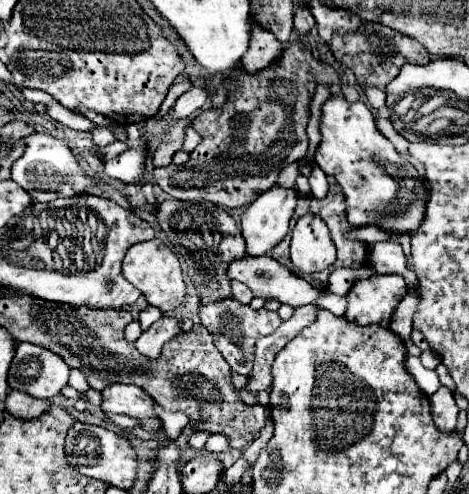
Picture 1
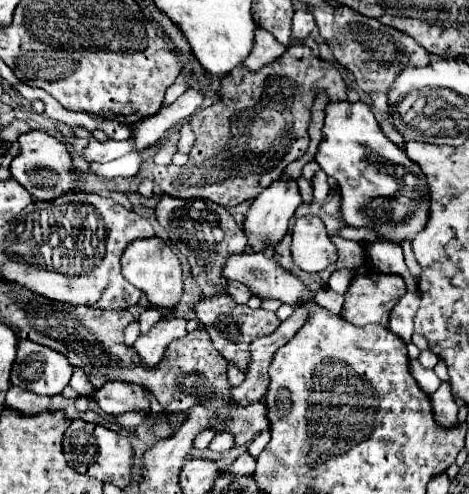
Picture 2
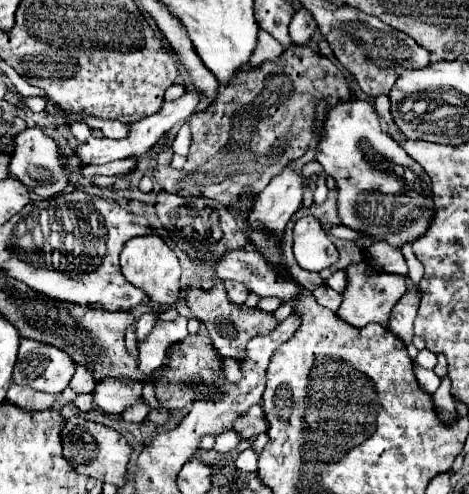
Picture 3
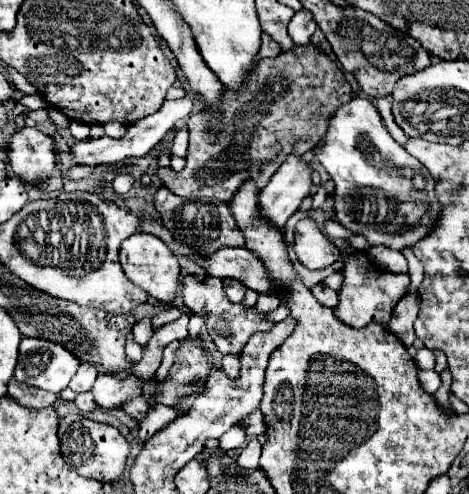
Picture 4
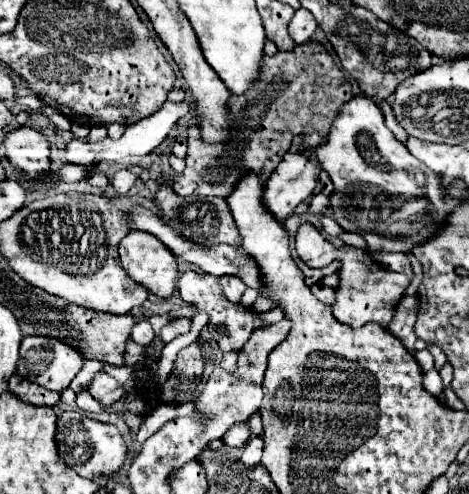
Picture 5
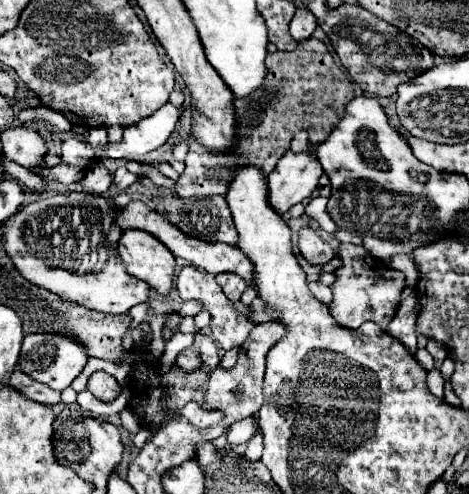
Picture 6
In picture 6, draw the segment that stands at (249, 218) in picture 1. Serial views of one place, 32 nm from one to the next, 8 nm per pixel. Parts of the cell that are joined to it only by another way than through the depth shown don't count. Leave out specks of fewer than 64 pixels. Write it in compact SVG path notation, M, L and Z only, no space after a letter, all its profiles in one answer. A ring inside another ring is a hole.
M286 150L286 154L278 160L276 168L268 174L268 200L274 208L278 208L280 214L286 214L290 206L306 200L308 196L312 196L312 192L318 186L318 180L322 176L322 166L318 162L318 158L314 156L314 152L300 152L294 154L292 150Z

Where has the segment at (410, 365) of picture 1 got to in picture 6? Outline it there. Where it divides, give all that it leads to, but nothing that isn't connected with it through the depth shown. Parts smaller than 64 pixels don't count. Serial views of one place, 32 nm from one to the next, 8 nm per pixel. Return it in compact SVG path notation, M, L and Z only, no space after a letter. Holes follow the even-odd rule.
M430 370L428 372L428 388L432 390L432 394L435 396L444 396L444 378L442 378L442 374L440 374L440 370Z

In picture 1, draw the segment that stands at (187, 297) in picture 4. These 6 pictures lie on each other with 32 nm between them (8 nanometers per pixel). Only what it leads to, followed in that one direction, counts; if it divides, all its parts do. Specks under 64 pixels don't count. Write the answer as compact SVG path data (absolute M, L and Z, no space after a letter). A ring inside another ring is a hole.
M234 298L216 300L212 304L200 304L198 316L200 316L202 326L212 334L216 348L220 350L224 360L230 364L230 368L238 374L244 374L244 376L248 376L248 372L252 370L252 360L254 360L252 344L260 336L272 334L282 324L282 320L278 318L276 312L270 312L270 310L264 310L264 308L252 310L250 306L244 306L244 304L236 302Z

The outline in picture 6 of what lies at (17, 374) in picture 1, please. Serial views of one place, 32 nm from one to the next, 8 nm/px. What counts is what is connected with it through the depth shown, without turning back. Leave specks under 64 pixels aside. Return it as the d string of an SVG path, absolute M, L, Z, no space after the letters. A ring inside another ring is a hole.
M36 332L28 334L22 342L22 352L20 352L20 368L34 380L42 380L42 384L48 384L54 390L64 390L68 388L74 378L84 370L88 362L88 348L78 342L72 336L64 334L46 334L46 332Z

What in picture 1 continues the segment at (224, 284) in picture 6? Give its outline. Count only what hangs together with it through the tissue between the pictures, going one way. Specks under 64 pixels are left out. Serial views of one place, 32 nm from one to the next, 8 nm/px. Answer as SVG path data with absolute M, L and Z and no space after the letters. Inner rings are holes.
M232 282L232 298L234 300L238 300L240 304L248 304L254 296L252 296L252 292L246 288L246 284L240 284L240 282Z

